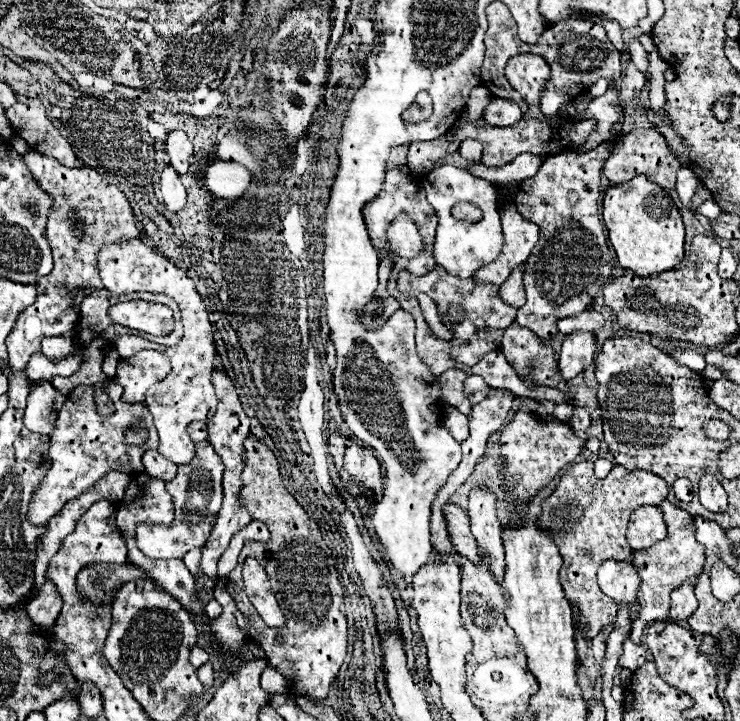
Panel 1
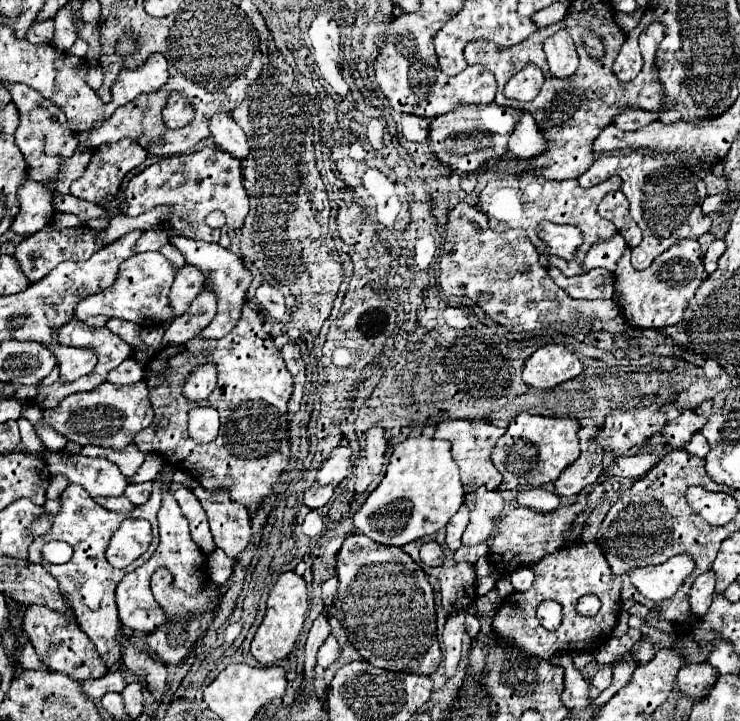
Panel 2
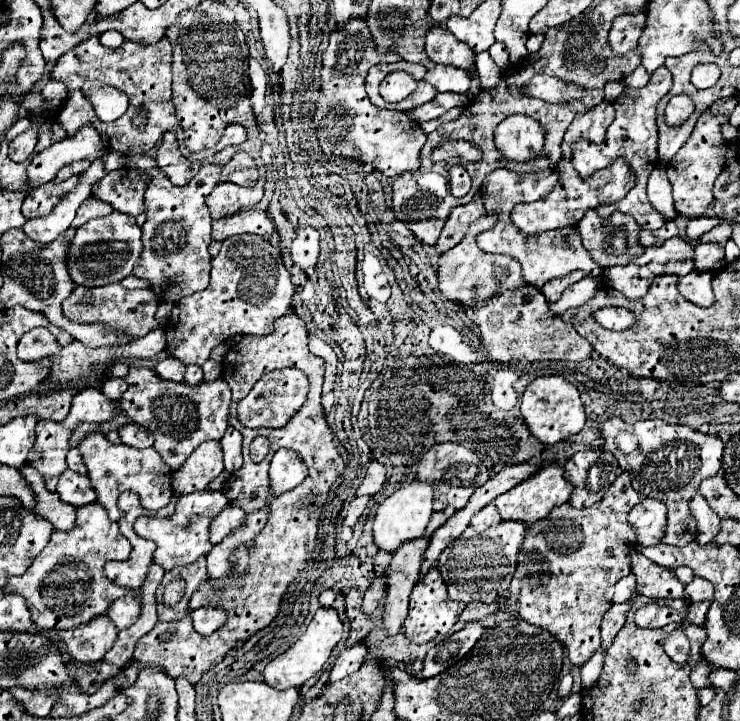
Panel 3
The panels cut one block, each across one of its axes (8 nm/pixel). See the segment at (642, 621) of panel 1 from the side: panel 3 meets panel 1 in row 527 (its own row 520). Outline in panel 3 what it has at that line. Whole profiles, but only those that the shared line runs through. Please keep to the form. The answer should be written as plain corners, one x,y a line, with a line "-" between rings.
610,418
604,422
600,432
604,438
604,450
612,452
618,458
618,464
630,472
634,480
644,480
644,496
680,504
680,508
672,508
672,516
668,516
668,528
662,542
672,546
686,546
692,542
696,538
696,522
692,520
686,502
698,492
704,478
718,474
722,466
724,442
718,436
702,434
688,426
666,424
662,420
626,424
620,418

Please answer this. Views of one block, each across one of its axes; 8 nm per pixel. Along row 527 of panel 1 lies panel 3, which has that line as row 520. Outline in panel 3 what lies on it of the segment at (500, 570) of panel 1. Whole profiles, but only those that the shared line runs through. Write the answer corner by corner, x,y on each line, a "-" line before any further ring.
488,504
488,506
484,506
484,508
472,518
470,526
472,526
474,530
482,532
482,530
486,530
486,528
490,528
490,526
498,526
500,520
502,520
502,518
500,518
496,506
494,506
494,504

